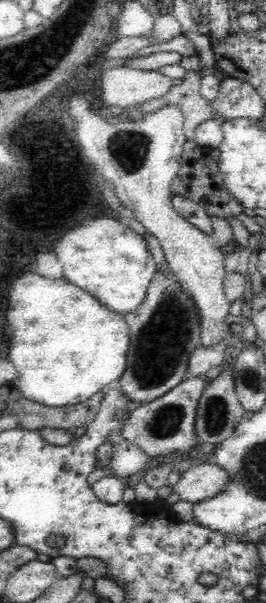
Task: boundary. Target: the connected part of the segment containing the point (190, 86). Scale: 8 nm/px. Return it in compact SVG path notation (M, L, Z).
M189 69L179 85L161 99L145 101L133 110L133 116L144 116L161 109L166 103L177 104L184 113L184 132L186 139L194 137L194 131L203 121L217 120L220 123L230 121L214 114L213 104L201 94L201 79L198 71Z

